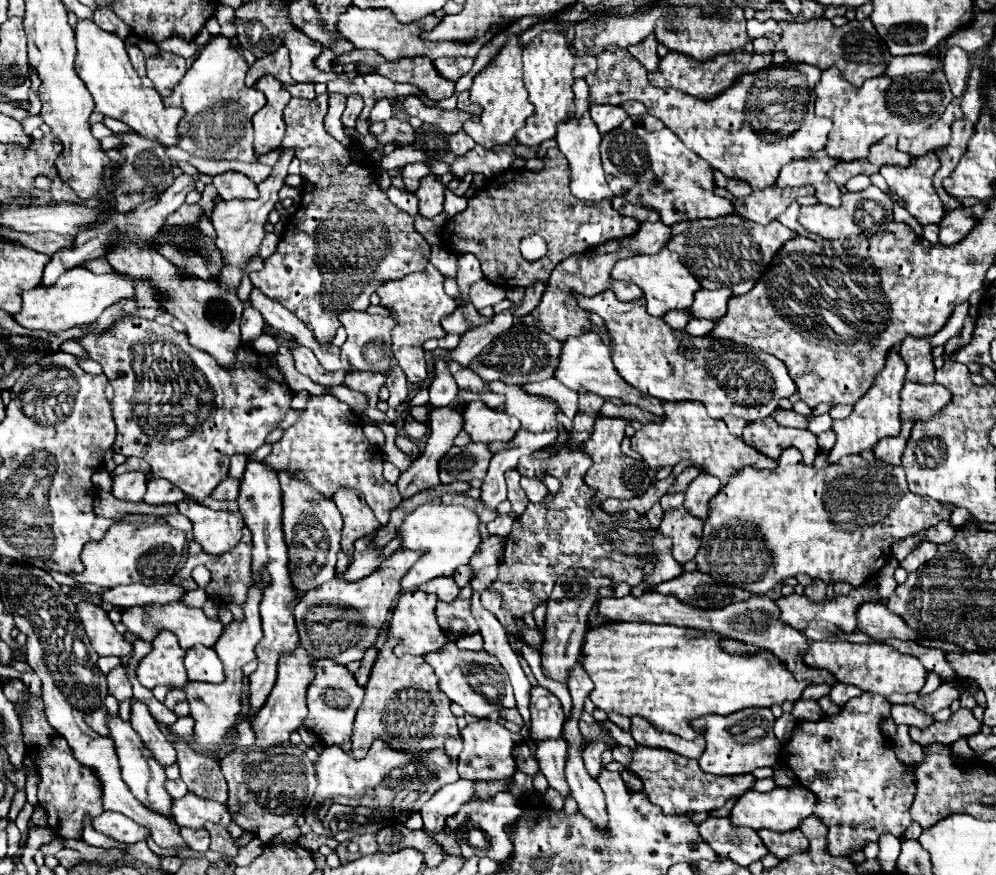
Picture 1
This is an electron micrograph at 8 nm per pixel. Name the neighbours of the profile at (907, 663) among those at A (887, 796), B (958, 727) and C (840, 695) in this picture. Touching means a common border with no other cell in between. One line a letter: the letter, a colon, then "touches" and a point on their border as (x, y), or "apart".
A: touches (875, 692)
B: apart
C: touches (850, 684)

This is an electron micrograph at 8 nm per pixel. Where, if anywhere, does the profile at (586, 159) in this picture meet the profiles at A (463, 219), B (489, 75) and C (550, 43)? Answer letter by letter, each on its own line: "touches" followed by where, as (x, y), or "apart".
A: touches (568, 182)
B: apart
C: touches (562, 123)

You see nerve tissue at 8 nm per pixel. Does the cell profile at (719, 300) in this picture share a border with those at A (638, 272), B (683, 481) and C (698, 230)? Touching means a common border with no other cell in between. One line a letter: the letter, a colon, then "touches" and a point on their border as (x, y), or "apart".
A: touches (692, 298)
B: apart
C: touches (718, 288)

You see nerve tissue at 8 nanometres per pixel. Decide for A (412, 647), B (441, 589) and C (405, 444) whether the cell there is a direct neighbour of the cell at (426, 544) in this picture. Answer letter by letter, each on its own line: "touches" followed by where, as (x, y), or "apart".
A: touches (408, 590)
B: touches (432, 578)
C: apart

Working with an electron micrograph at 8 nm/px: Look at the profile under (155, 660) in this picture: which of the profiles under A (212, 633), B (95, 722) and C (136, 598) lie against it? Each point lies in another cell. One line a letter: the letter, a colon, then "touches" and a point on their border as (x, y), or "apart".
A: touches (173, 634)
B: apart
C: apart

